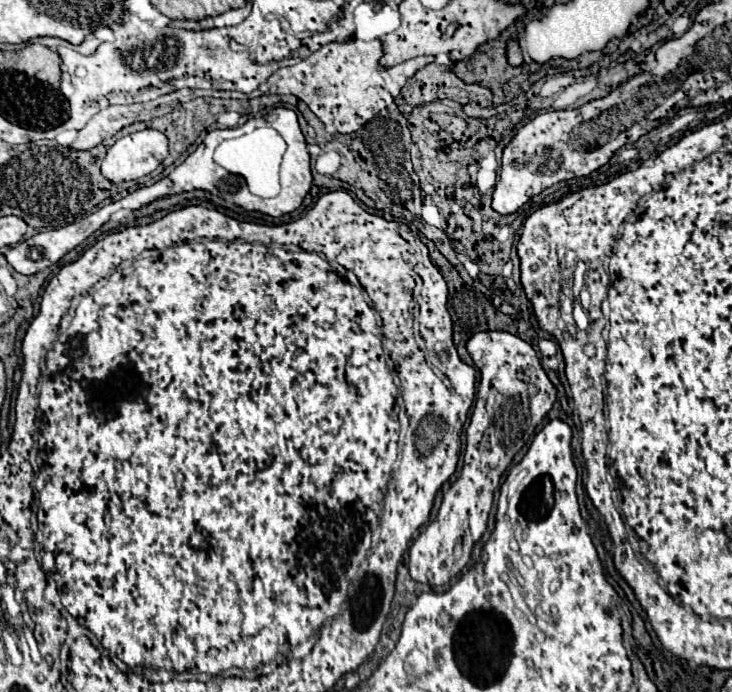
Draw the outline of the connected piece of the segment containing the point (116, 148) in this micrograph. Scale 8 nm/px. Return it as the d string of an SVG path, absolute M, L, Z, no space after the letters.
M145 129L125 135L109 147L101 173L113 183L133 181L155 171L167 155L167 137L161 131Z

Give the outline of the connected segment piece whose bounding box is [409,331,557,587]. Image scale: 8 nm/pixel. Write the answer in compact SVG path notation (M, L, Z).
M507 331L475 333L467 341L467 351L481 373L475 411L467 429L467 449L459 479L443 495L435 521L413 541L409 549L409 571L419 583L439 587L455 579L469 563L473 545L487 529L495 491L513 457L531 441L535 427L551 411L557 389L541 367L535 349Z

